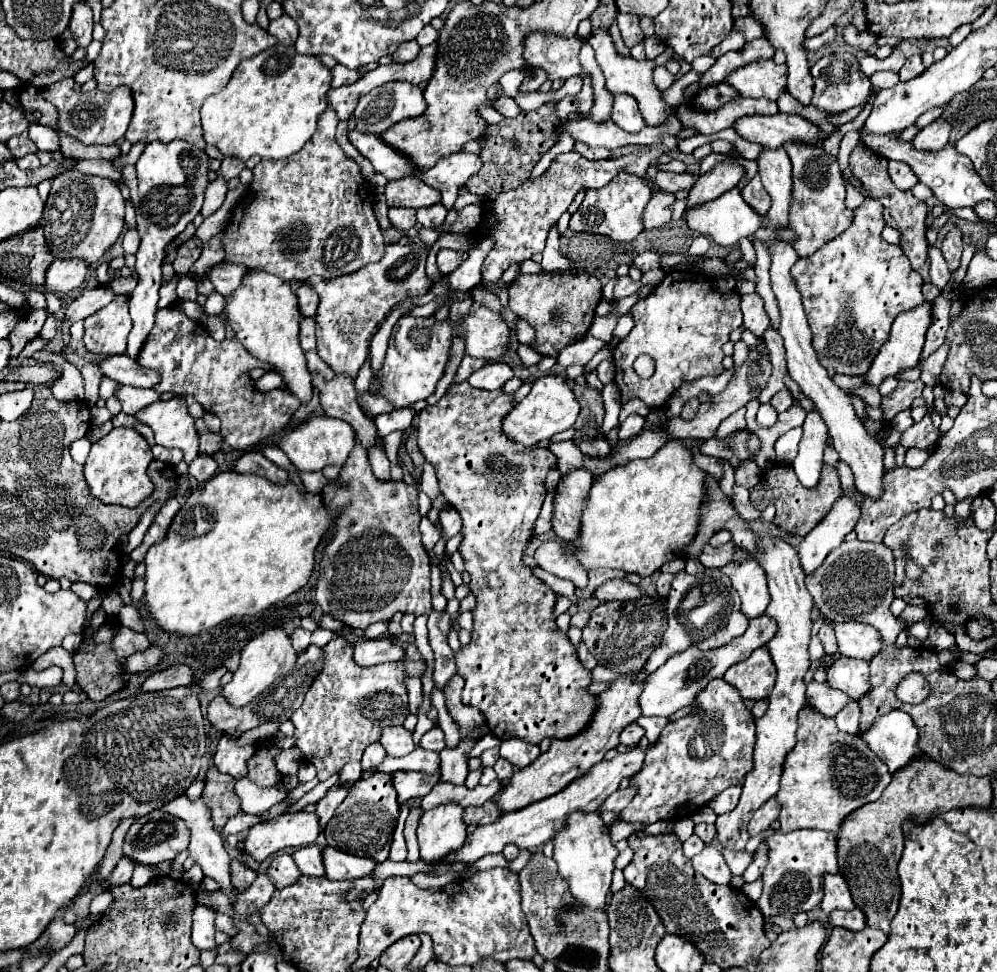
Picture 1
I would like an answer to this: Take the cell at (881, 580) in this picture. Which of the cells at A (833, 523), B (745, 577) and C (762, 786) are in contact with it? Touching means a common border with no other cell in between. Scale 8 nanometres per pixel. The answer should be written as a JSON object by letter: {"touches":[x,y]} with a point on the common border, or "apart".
{"A":{"touches":[825,558]},"B":"apart","C":{"touches":[808,591]}}

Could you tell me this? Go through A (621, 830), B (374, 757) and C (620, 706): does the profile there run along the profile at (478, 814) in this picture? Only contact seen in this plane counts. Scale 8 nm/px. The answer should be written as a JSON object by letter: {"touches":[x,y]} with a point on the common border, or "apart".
{"A":"apart","B":"apart","C":{"touches":[497,806]}}

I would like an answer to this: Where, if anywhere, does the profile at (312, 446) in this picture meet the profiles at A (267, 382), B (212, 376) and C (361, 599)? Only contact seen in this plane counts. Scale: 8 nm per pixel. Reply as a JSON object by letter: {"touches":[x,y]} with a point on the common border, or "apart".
{"A":"apart","B":{"touches":[283,432]},"C":{"touches":[350,452]}}

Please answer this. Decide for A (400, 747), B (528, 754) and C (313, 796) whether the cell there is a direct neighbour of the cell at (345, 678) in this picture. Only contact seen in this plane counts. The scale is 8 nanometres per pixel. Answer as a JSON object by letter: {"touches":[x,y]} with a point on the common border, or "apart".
{"A":{"touches":[388,725]},"B":"apart","C":{"touches":[330,776]}}

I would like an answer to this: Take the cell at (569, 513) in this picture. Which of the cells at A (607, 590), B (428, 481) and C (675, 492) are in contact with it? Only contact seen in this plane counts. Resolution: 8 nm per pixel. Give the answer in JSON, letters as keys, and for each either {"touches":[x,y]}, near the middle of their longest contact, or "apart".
{"A":"apart","B":"apart","C":{"touches":[581,517]}}

